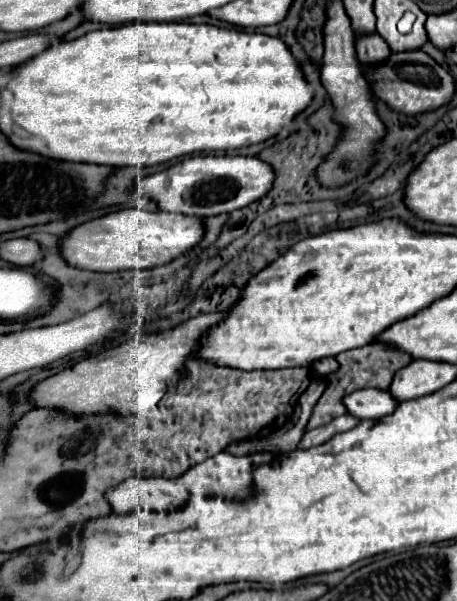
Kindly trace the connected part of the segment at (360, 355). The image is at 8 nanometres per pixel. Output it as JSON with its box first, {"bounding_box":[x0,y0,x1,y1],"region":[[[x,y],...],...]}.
{"bounding_box":[308,347,412,429],"region":[[[358,347],[358,349],[350,349],[350,351],[344,351],[336,357],[336,361],[340,363],[338,371],[330,375],[330,381],[328,381],[328,387],[324,391],[324,395],[318,399],[314,411],[312,411],[312,417],[308,421],[308,429],[316,427],[316,425],[328,425],[334,417],[340,417],[346,413],[346,407],[342,403],[342,399],[346,397],[346,393],[352,393],[352,391],[358,391],[358,389],[368,389],[368,387],[374,387],[374,389],[380,389],[382,391],[388,390],[388,383],[392,381],[396,369],[402,369],[406,367],[412,359],[410,355],[406,353],[400,353],[400,351],[386,351],[386,347]]]}

